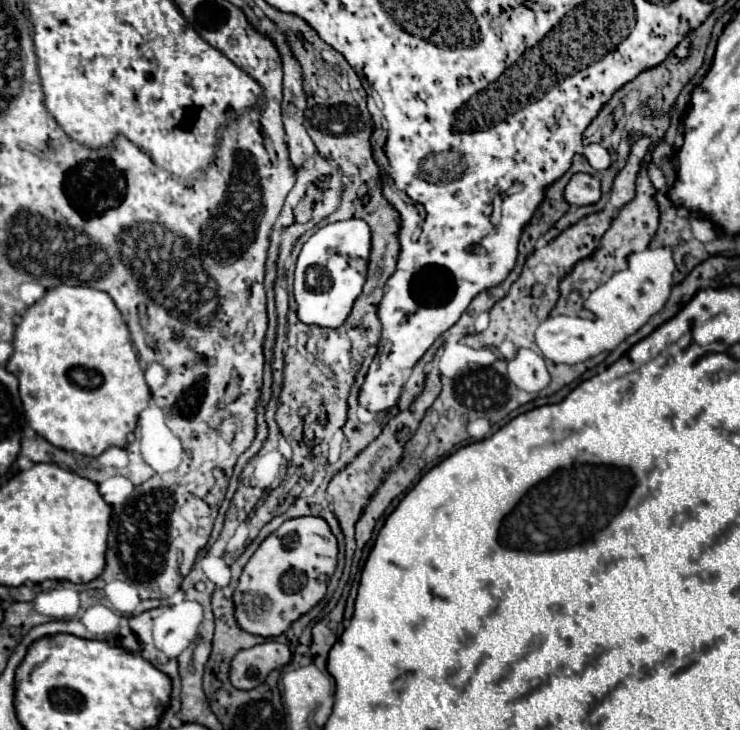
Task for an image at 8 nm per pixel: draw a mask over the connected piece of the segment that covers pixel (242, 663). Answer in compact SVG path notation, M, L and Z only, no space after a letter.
M266 641L250 649L238 651L230 665L230 683L236 689L254 689L274 669L286 667L290 661L290 649L278 641Z

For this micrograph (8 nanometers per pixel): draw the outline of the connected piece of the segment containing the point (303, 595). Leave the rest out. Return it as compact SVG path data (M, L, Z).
M298 517L284 521L260 543L240 575L240 593L234 595L234 617L238 627L260 637L278 637L284 633L324 597L336 561L338 543L324 519Z

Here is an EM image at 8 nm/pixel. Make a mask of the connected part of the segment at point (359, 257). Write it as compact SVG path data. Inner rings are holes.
M348 219L340 223L330 223L320 227L302 247L296 271L294 271L294 299L298 305L298 319L306 325L318 327L340 327L350 315L354 299L362 293L362 283L366 281L366 263L370 255L370 229L362 219Z

